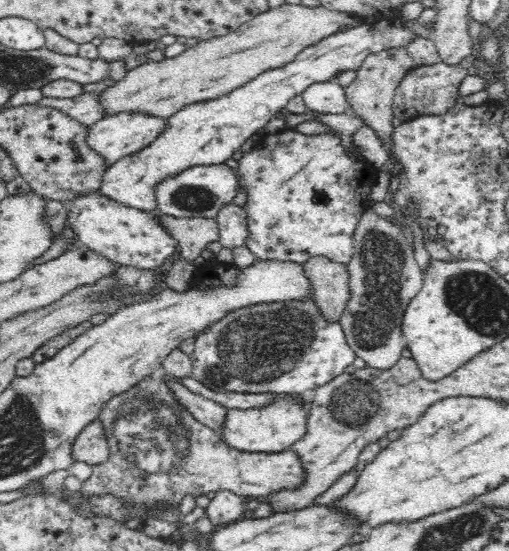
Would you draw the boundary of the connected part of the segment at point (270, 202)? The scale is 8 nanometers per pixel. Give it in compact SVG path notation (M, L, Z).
M287 129L275 133L274 135L261 135L259 139L255 141L251 151L241 153L238 156L238 162L239 166L236 168L236 173L239 175L240 182L244 184L244 188L247 192L247 204L245 204L244 210L246 211L247 223L249 223L249 233L251 233L246 246L258 260L295 262L302 266L311 258L325 256L333 260L333 262L348 265L352 260L354 251L354 238L357 224L359 224L361 216L363 216L365 210L367 210L371 204L369 194L371 194L371 188L373 184L375 184L375 180L377 180L377 176L369 176L369 170L371 170L372 164L367 162L356 148L352 153L345 153L343 146L341 146L341 138L337 135L305 135L295 130Z

